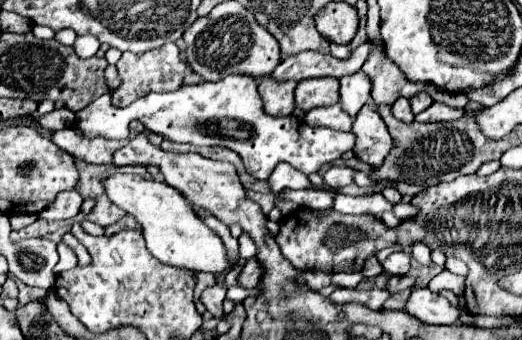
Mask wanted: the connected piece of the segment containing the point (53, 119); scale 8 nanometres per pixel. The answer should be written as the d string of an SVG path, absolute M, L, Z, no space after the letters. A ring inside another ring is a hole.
M62 107L58 111L52 111L52 113L44 115L44 117L40 117L38 123L42 127L46 127L46 129L52 129L52 131L58 131L62 127L70 127L72 125L72 111L66 109L66 107Z

